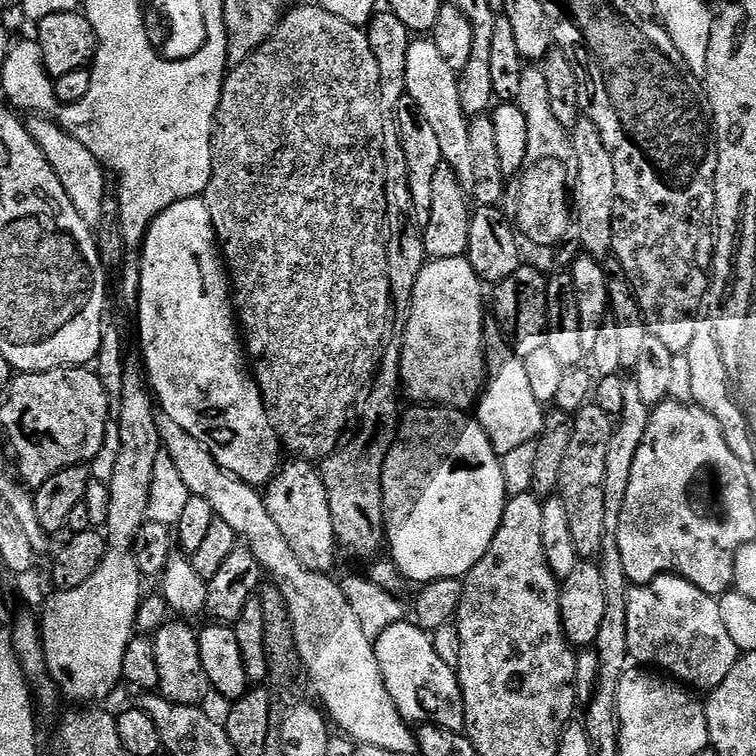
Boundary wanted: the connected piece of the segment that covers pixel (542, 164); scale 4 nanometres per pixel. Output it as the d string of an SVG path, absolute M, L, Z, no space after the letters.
M536 158L536 162L522 162L521 170L515 177L516 193L512 196L511 219L514 228L523 239L537 244L540 248L552 248L567 238L574 228L574 208L564 208L562 202L564 172L556 158Z

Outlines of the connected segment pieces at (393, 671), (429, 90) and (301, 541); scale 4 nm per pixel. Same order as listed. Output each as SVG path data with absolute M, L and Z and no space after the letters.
M401 622L375 637L374 643L386 690L390 690L398 714L402 714L402 718L412 726L435 726L463 733L464 699L460 693L458 672L438 658L431 635L414 622Z
M416 38L409 43L406 54L406 95L418 102L422 115L430 121L430 126L438 137L438 146L442 149L442 162L450 165L466 192L473 191L476 179L471 123L462 110L459 77L447 65L431 38Z
M299 458L289 459L279 465L278 471L263 493L264 504L270 510L282 538L286 538L294 558L315 572L331 573L336 564L338 545L334 534L334 518L330 518L330 498L326 498L326 486L315 463Z

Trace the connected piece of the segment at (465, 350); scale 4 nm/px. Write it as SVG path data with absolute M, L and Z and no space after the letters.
M467 255L458 258L442 258L441 260L429 260L424 265L422 274L418 274L418 283L414 285L414 298L412 305L406 309L408 321L404 324L404 340L400 344L400 383L405 397L416 400L420 406L443 406L445 408L454 408L457 410L475 409L480 393L486 383L486 365L484 362L484 321L486 319L486 296L484 300L485 285L480 280L474 270L474 266L469 262Z

